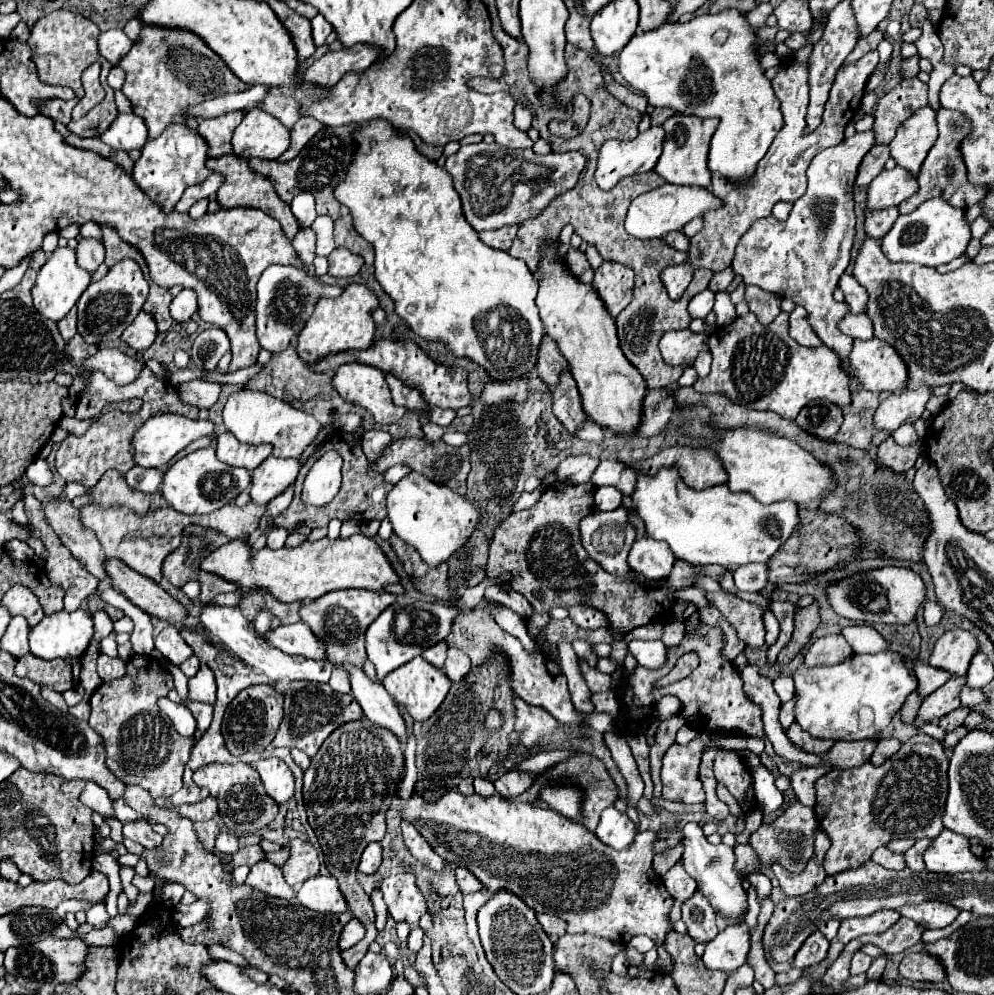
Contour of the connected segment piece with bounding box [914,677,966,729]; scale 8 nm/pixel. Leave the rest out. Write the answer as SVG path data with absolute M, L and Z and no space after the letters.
M952 677L944 687L940 687L938 691L934 691L932 695L928 695L922 701L922 707L920 707L920 711L918 711L916 719L914 719L914 727L920 729L922 725L938 721L946 713L958 709L960 707L958 693L960 693L960 689L962 689L964 683L966 683L964 677Z

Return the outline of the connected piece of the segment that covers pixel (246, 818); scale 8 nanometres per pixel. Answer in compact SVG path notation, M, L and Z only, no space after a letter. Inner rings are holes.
M210 763L206 767L200 767L194 773L194 783L218 799L218 807L220 807L224 825L238 835L258 831L258 829L266 827L268 823L272 823L274 817L278 815L276 801L264 793L264 787L262 787L262 781L260 781L256 769L252 769L246 763L234 763L234 765Z

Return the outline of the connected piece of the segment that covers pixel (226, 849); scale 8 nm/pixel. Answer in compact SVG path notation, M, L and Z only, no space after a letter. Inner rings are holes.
M220 833L216 839L216 851L220 853L236 853L239 842L236 836L230 833Z

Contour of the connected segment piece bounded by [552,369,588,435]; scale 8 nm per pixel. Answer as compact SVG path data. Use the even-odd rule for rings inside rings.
M566 369L560 375L560 381L552 387L552 409L554 409L554 415L562 421L562 425L572 435L576 433L580 423L588 421L582 411L580 393L576 389L576 383Z

